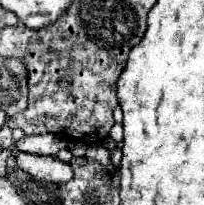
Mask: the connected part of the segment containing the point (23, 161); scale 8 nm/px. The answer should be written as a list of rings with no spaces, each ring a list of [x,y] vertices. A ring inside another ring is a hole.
[[[18,152],[16,162],[18,162],[18,168],[28,172],[32,178],[44,180],[44,182],[64,184],[74,176],[72,166],[66,162],[60,162],[54,156],[36,156],[36,154]]]

